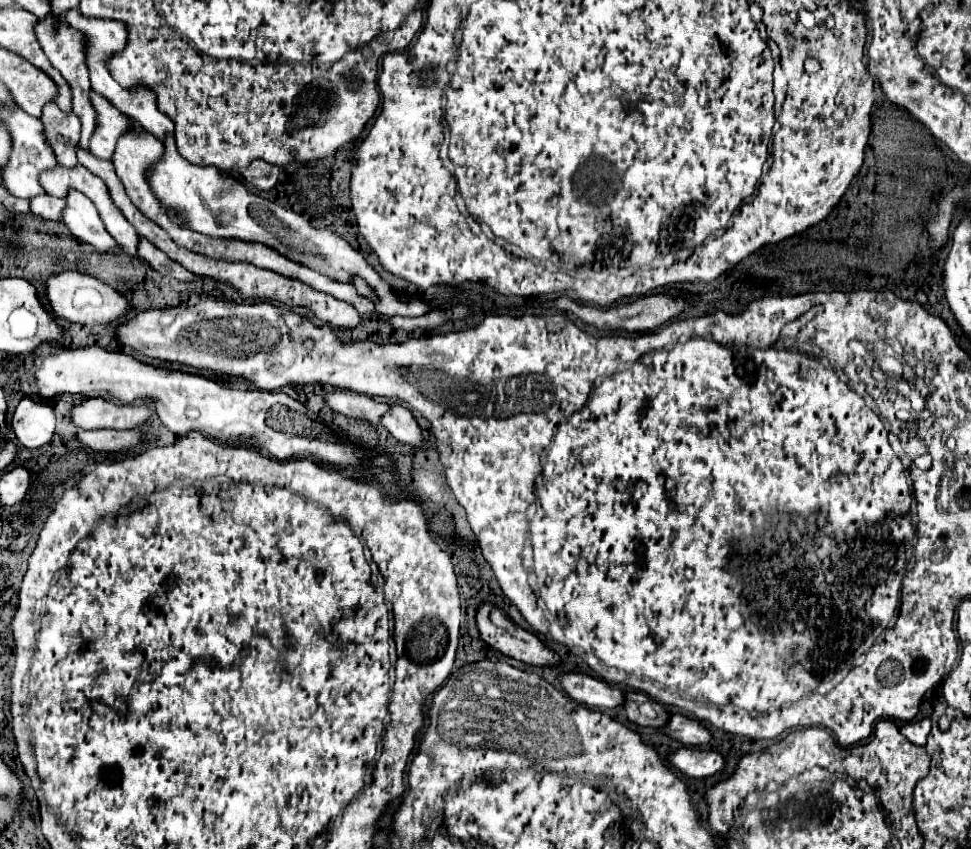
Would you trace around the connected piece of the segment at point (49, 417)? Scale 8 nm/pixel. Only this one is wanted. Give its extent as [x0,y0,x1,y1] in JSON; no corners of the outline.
[11,397,55,449]

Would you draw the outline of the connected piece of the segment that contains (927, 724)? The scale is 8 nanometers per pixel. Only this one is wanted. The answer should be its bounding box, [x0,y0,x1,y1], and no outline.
[901,719,931,745]

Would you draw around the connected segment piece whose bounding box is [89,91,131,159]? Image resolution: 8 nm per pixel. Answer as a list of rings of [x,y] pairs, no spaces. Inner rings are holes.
[[[91,91],[89,97],[91,97],[91,105],[95,105],[95,113],[99,113],[99,125],[91,135],[89,151],[99,159],[111,159],[119,135],[129,129],[131,121],[127,115],[119,113],[119,109],[107,103],[105,97],[99,97],[99,93]]]

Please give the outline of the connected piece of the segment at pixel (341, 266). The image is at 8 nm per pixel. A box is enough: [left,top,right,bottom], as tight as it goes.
[147,133,431,317]

